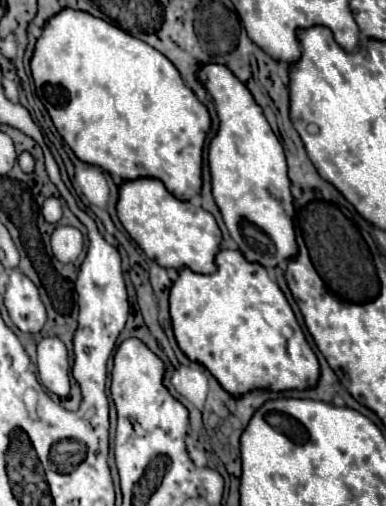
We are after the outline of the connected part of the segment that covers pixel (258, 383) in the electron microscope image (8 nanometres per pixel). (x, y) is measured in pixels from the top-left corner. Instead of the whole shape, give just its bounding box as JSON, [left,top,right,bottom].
[170,249,320,397]

